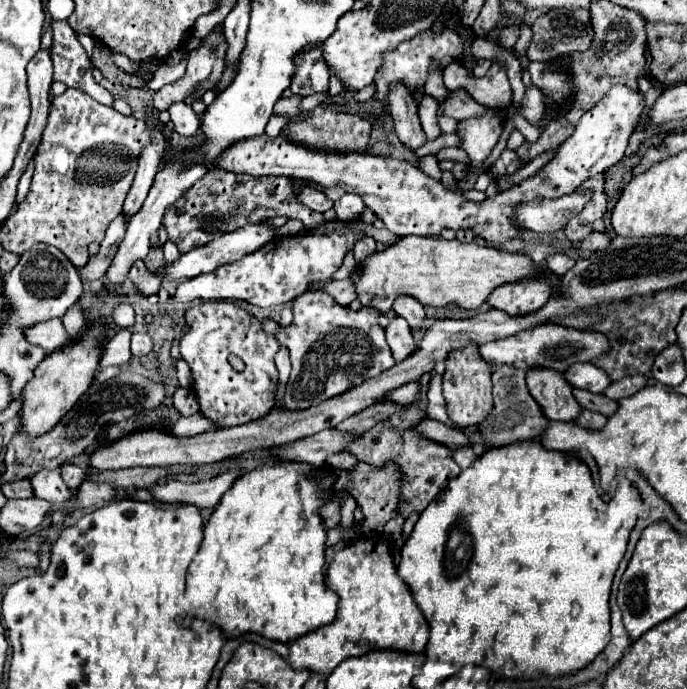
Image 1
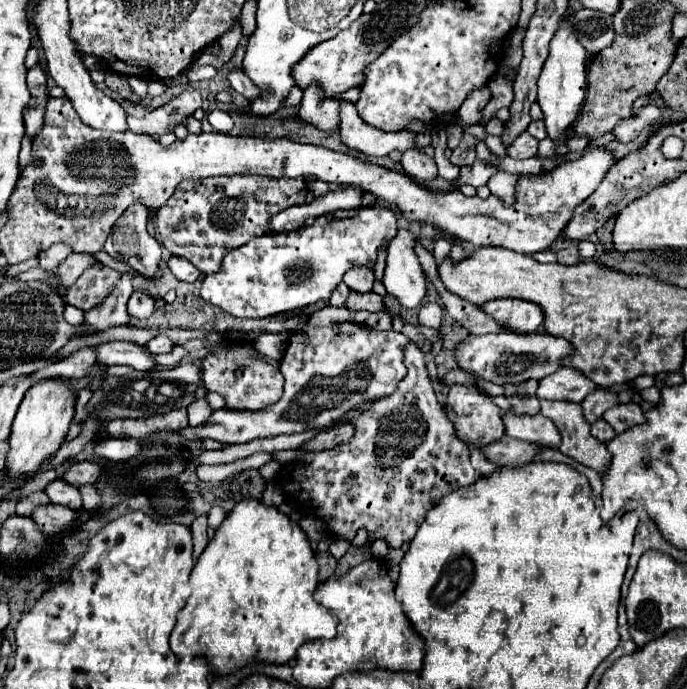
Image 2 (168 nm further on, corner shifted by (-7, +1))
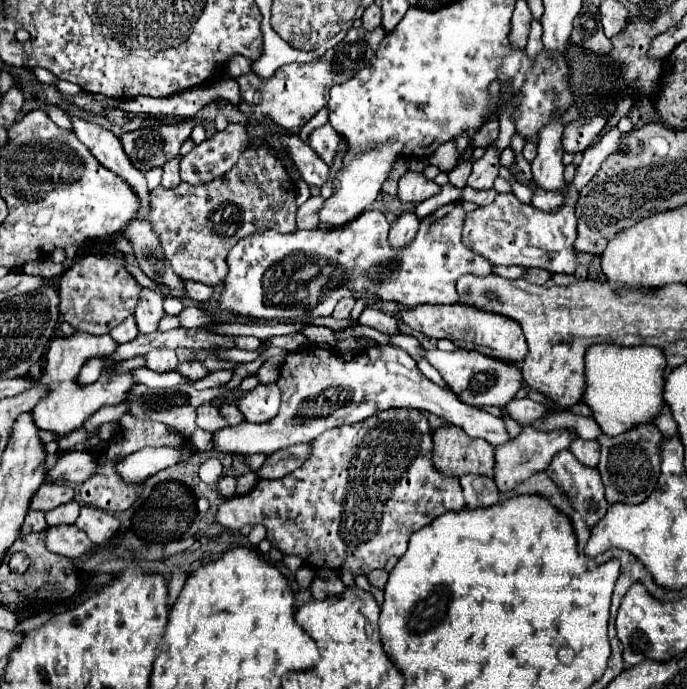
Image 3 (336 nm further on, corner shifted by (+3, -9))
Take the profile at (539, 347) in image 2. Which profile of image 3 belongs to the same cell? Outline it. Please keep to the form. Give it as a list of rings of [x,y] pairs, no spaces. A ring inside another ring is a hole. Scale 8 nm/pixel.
[[[393,333],[389,335],[393,345],[399,345],[403,351],[407,351],[411,357],[423,357],[427,359],[439,373],[441,377],[449,383],[449,387],[459,395],[459,399],[467,405],[495,405],[495,407],[505,407],[519,389],[525,387],[525,379],[523,379],[523,371],[517,363],[509,363],[503,359],[495,359],[489,355],[483,355],[481,351],[469,351],[463,347],[457,347],[455,351],[427,351],[419,345],[419,339],[413,335],[405,335],[405,333]]]

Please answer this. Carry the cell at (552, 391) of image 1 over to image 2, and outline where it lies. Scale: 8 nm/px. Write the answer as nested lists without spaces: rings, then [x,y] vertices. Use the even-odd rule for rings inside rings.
[[[543,401],[541,413],[557,425],[561,433],[561,443],[557,449],[563,455],[569,455],[577,463],[595,469],[599,475],[607,473],[611,463],[611,453],[607,451],[605,443],[591,437],[589,423],[585,421],[579,403]]]

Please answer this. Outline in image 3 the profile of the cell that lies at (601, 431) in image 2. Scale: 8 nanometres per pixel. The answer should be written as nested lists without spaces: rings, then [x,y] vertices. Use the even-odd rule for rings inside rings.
[[[575,439],[573,443],[571,443],[571,447],[569,447],[571,451],[573,451],[573,455],[581,461],[581,463],[585,463],[585,465],[597,465],[599,463],[599,443],[595,441],[595,439],[591,439],[591,441],[587,441],[587,439]]]

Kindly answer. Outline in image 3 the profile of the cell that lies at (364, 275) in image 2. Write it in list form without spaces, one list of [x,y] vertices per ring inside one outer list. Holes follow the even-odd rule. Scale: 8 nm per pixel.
[[[341,299],[341,301],[337,303],[335,311],[333,311],[333,317],[337,317],[337,319],[347,319],[349,313],[351,313],[351,309],[353,309],[353,305],[355,305],[355,299]]]

